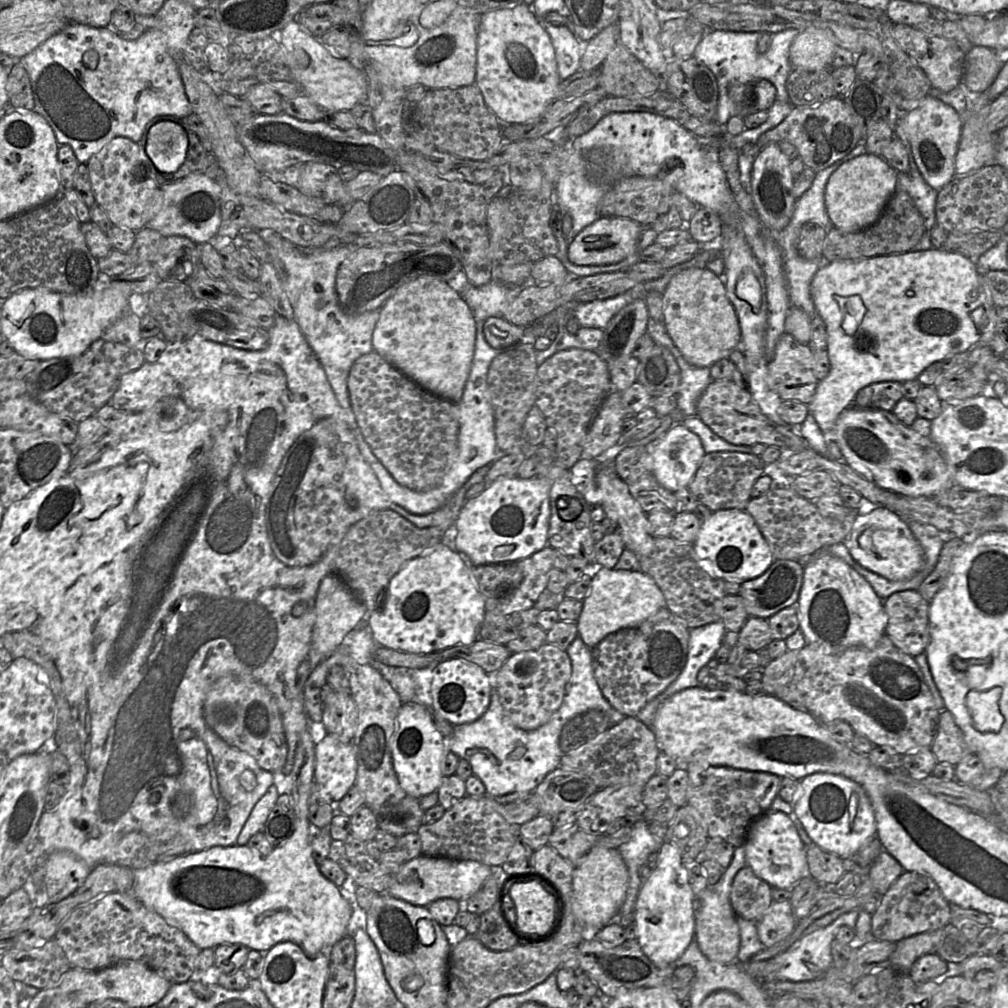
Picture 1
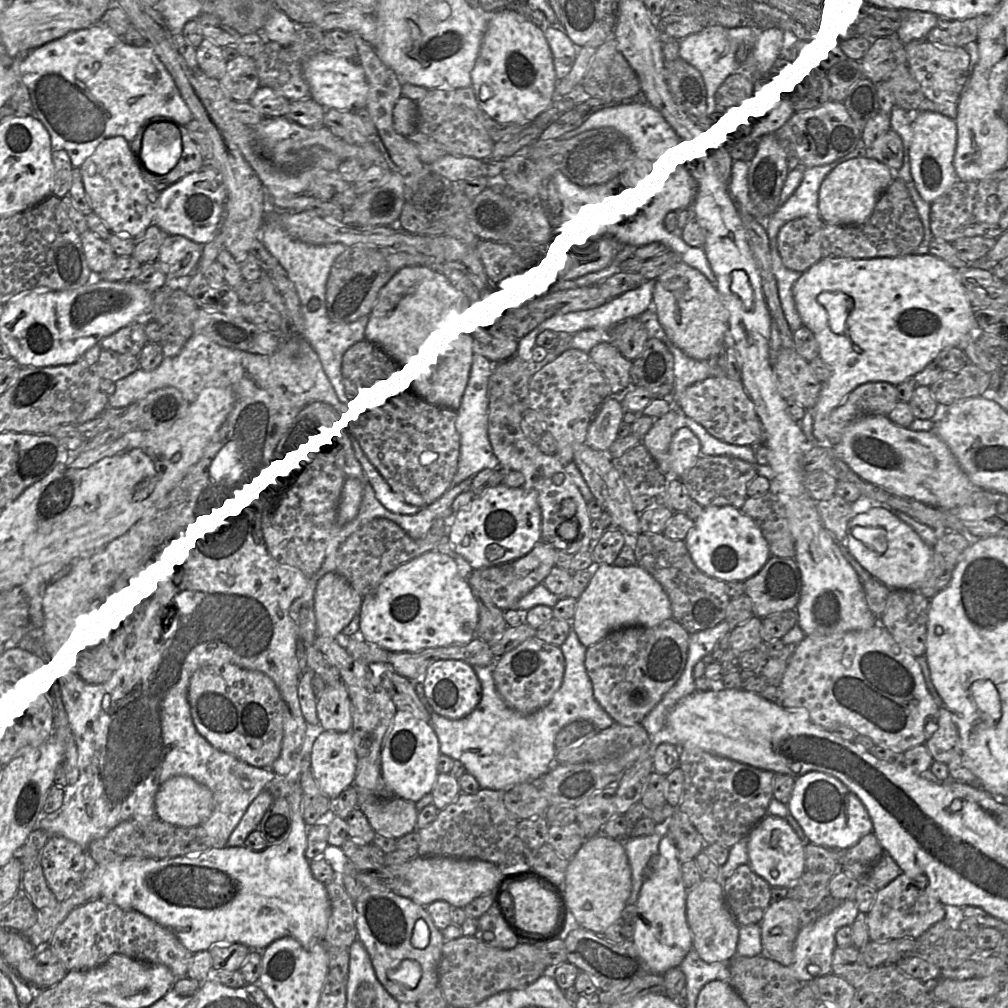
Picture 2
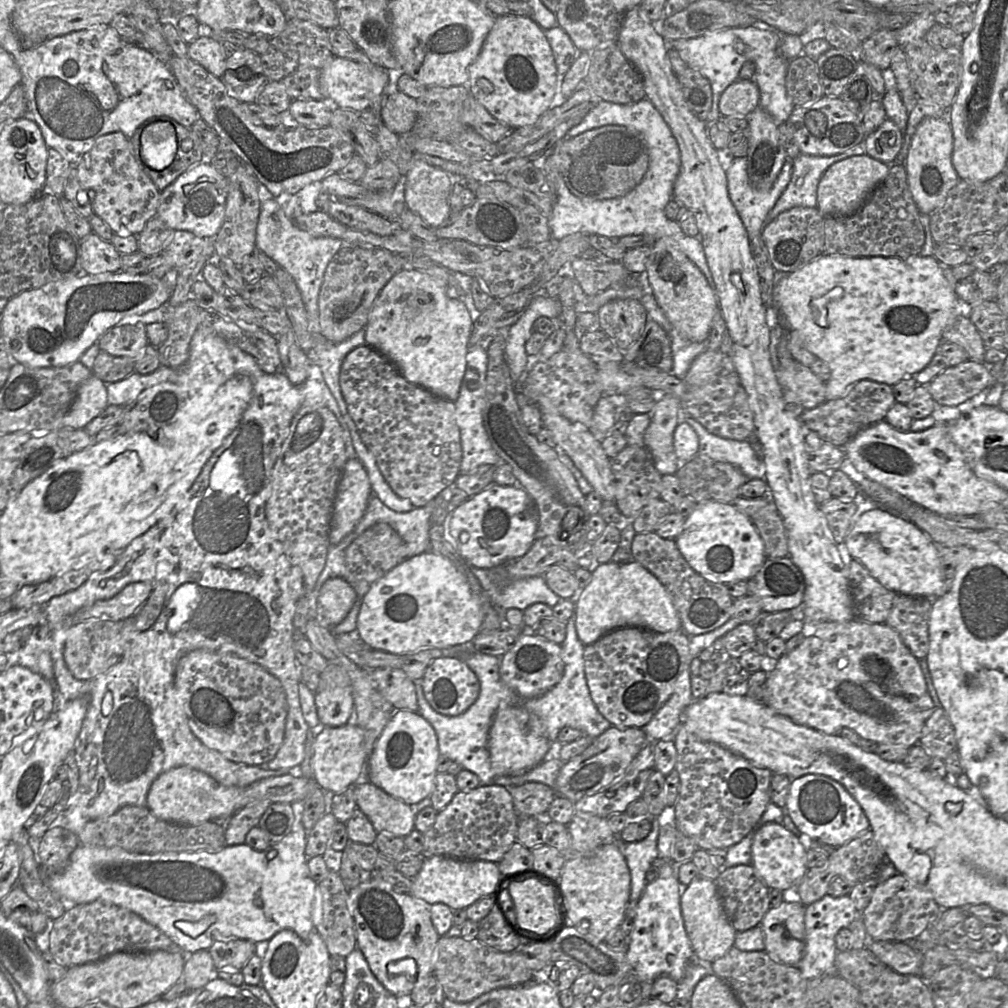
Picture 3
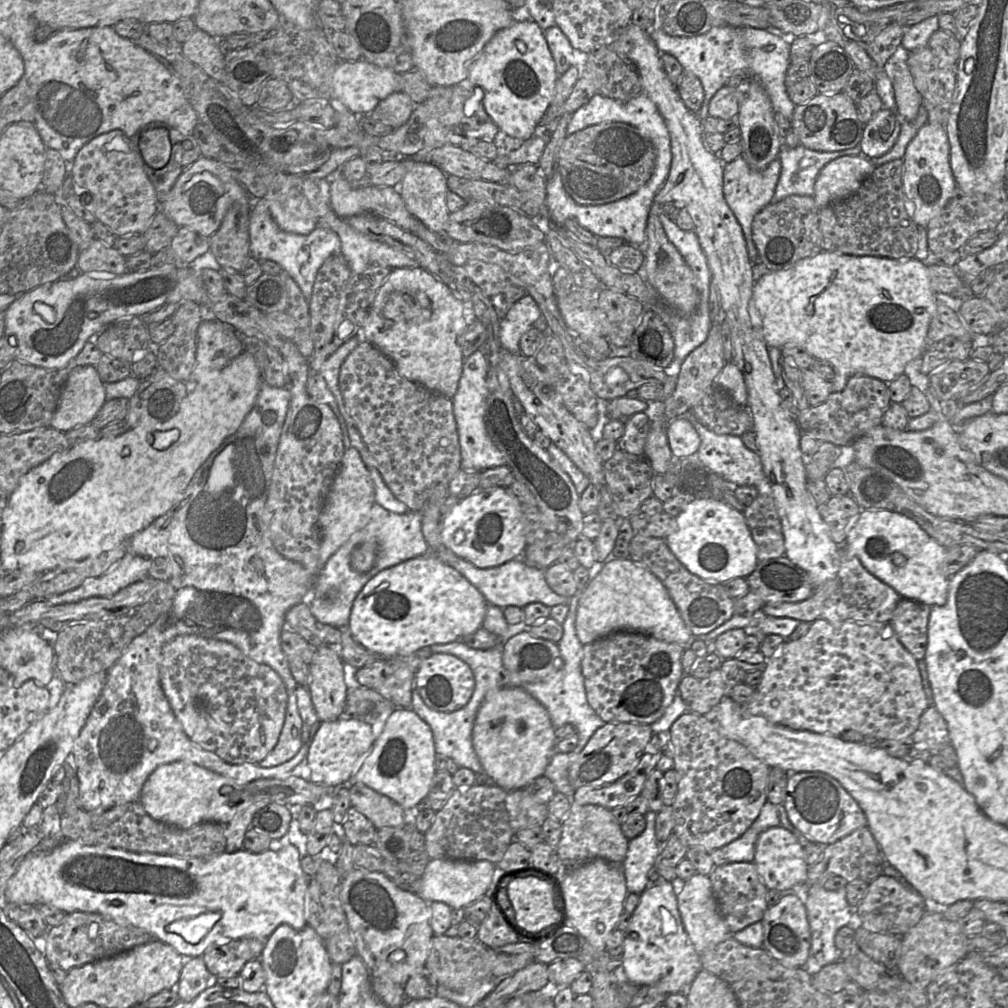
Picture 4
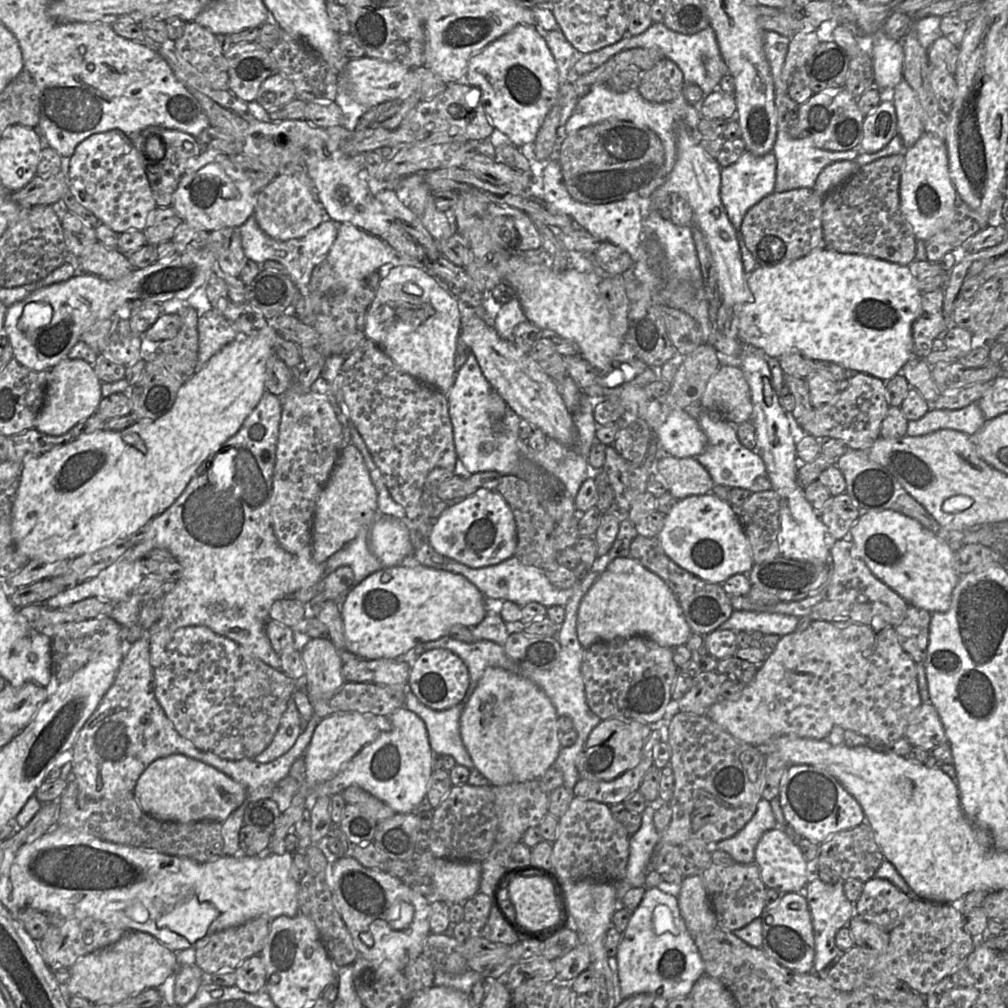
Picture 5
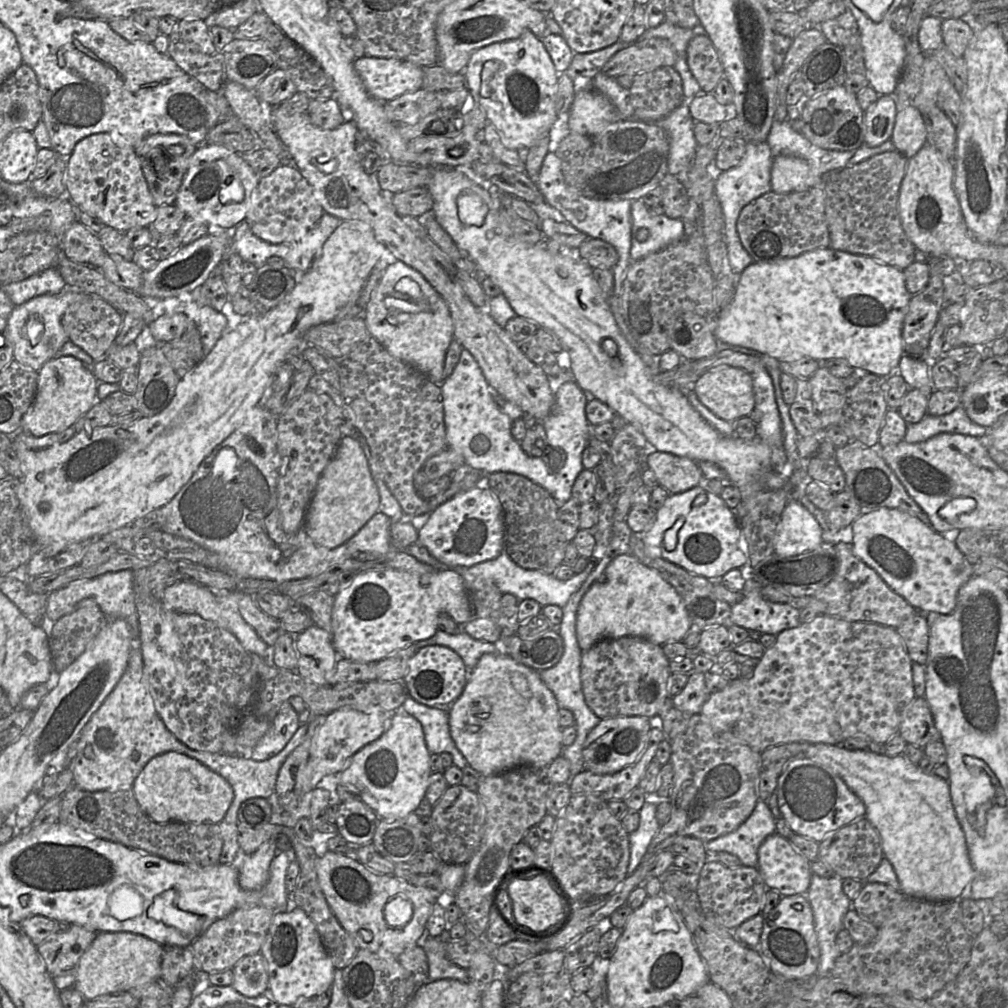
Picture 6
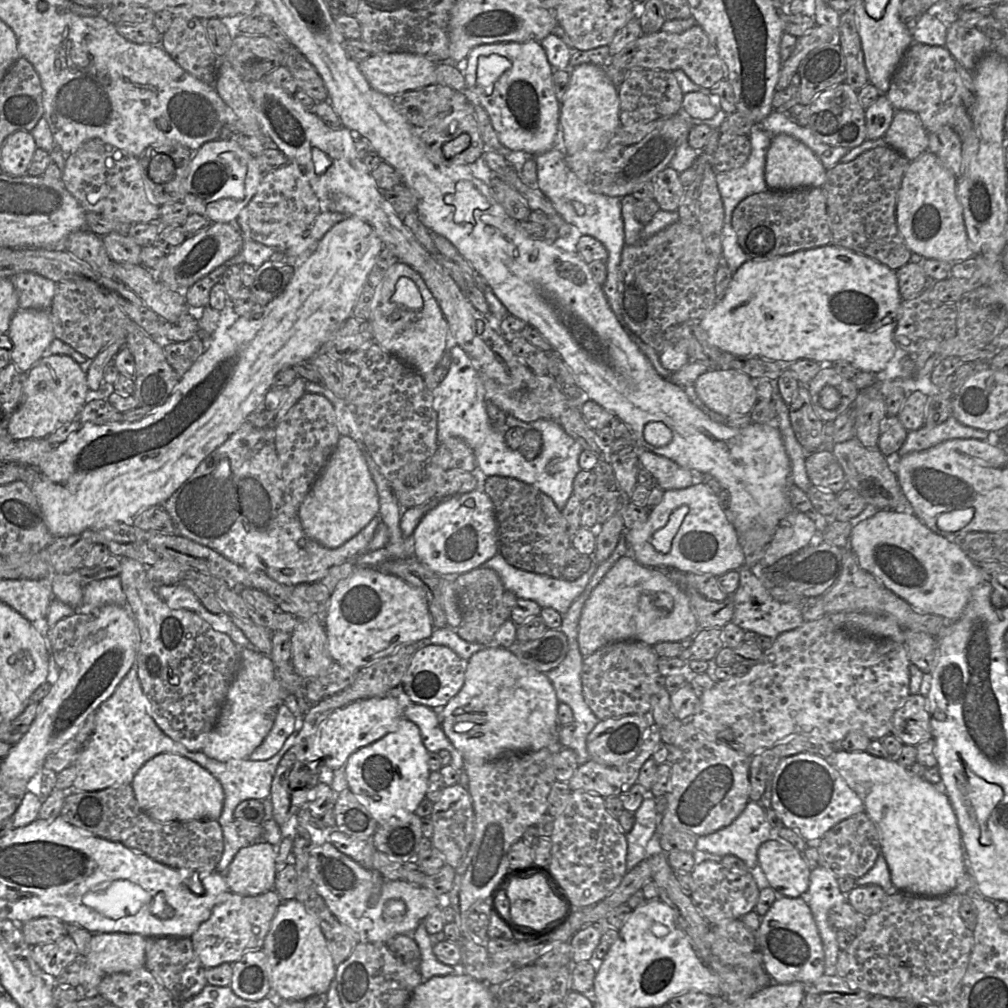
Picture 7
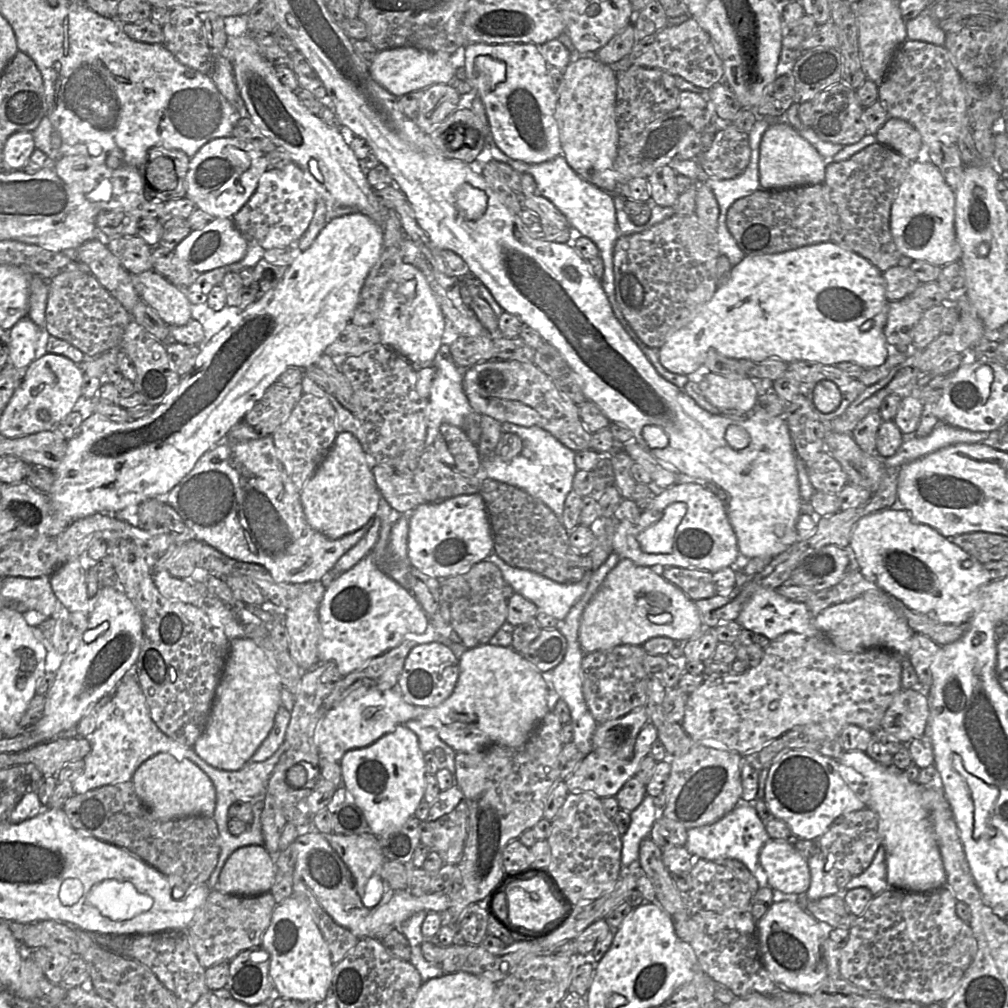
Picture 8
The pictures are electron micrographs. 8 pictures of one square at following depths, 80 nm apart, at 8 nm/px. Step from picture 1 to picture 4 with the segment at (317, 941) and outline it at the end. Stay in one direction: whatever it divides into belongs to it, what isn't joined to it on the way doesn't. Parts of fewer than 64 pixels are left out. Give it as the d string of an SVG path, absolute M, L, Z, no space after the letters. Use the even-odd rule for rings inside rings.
M66 840L49 852L29 853L7 882L3 902L46 904L66 914L76 911L98 913L120 925L147 931L181 955L200 957L214 944L244 937L267 939L282 924L302 930L307 925L306 892L310 878L301 868L301 858L299 850L292 844L279 851L268 849L262 853L251 853L242 848L214 857L194 858L137 853Z

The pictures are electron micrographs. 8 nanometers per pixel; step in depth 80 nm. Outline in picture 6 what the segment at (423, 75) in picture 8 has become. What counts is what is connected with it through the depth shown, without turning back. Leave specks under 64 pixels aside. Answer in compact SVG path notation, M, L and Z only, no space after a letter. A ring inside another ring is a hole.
M363 56L355 59L354 67L368 93L382 102L422 88L423 68L408 61Z

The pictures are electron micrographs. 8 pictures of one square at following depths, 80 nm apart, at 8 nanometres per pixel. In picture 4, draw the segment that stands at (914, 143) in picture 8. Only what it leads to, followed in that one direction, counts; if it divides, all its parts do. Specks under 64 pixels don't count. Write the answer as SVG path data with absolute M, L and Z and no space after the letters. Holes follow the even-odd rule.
M898 47L883 68L894 86L896 113L904 121L915 119L922 105L922 96L914 84L907 59L908 52L904 49L899 50Z

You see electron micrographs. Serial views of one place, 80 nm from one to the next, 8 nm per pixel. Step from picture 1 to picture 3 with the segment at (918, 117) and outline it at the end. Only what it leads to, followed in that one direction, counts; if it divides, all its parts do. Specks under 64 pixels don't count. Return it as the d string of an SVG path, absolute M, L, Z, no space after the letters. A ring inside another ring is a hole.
M925 118L916 128L909 146L905 169L907 182L920 213L930 214L945 201L960 178L952 164L953 132L943 118Z

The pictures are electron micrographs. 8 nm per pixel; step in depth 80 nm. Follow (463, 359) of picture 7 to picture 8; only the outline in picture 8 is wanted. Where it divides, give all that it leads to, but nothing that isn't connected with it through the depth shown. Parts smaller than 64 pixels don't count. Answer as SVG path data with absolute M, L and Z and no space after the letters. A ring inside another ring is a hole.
M443 343L437 352L431 366L435 370L435 377L428 397L428 404L426 408L426 425L427 436L425 439L425 446L430 447L436 440L439 434L440 426L447 423L463 430L465 419L468 415L475 412L464 392L463 388L463 370L459 368L453 361L450 354L449 344ZM510 422L502 423L503 433L518 435L523 441L523 447L528 447L536 454L534 460L525 458L519 454L510 461L503 461L492 454L481 460L482 471L489 479L497 480L518 487L533 497L542 500L562 522L564 502L567 494L572 490L572 483L577 468L573 450L563 445L551 433L538 427L524 427Z

